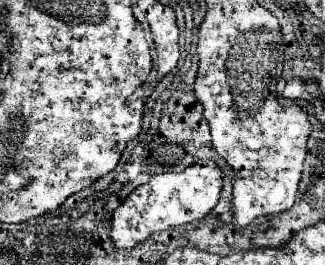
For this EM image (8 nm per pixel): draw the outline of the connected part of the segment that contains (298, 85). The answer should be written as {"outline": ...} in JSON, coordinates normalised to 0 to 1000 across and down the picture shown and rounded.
{"outline":[[[902,294],[883,309],[877,340],[871,340],[871,370],[938,370],[945,340],[938,340],[938,302],[932,294]]]}

